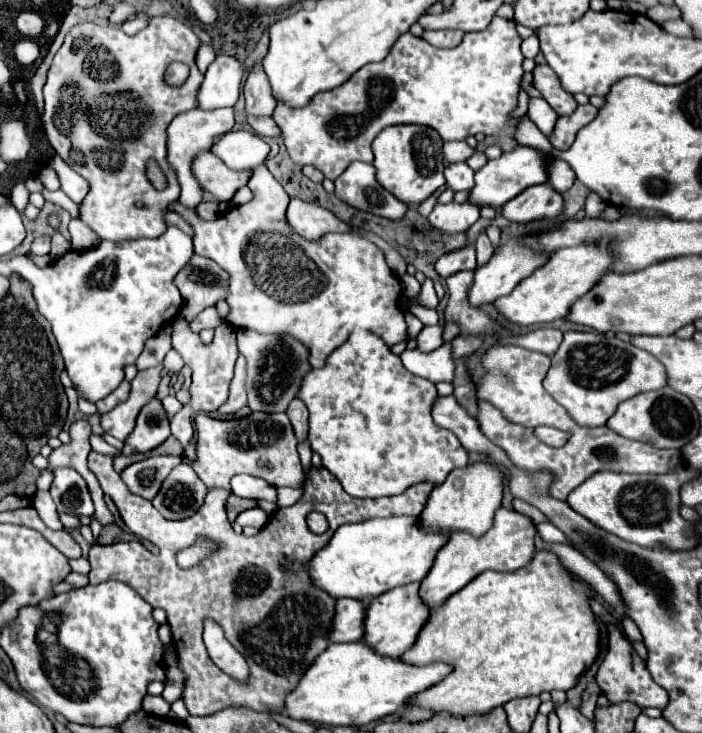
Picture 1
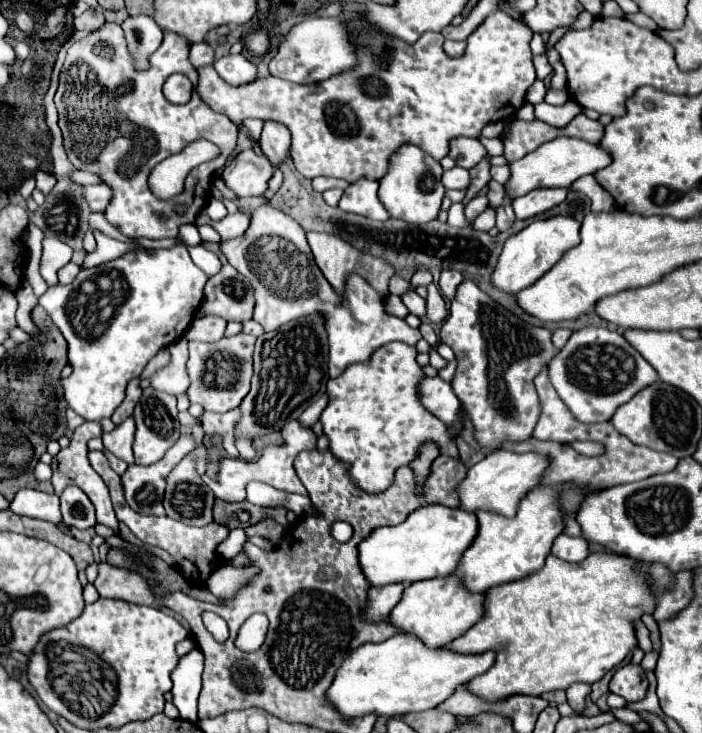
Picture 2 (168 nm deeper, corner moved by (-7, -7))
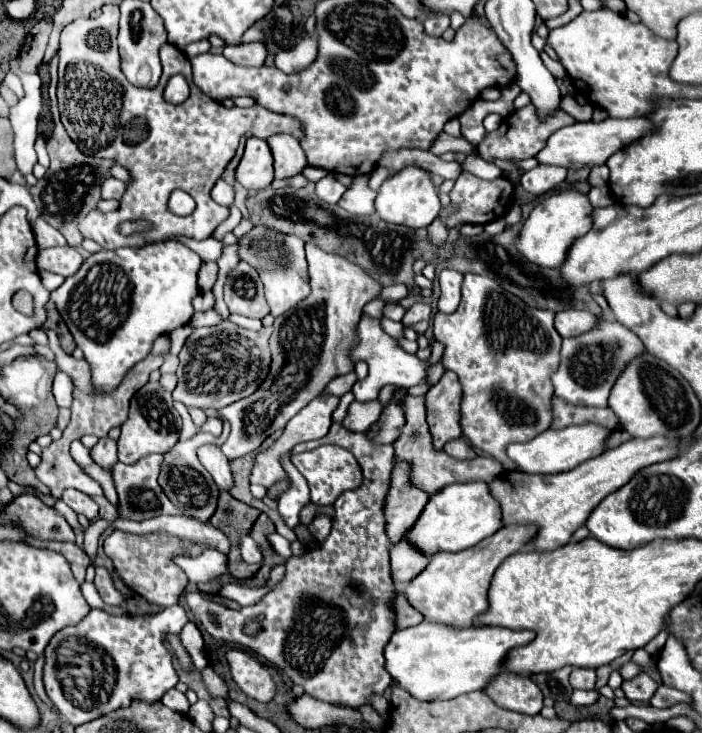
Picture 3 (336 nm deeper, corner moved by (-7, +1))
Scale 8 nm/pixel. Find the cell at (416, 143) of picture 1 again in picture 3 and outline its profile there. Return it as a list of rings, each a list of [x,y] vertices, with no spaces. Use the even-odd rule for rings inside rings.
[[[409,165],[399,173],[395,173],[393,177],[389,177],[377,191],[375,207],[383,221],[395,221],[397,225],[407,225],[413,229],[431,225],[431,221],[439,215],[439,209],[441,209],[439,195],[431,181],[431,175],[427,169],[419,165]]]

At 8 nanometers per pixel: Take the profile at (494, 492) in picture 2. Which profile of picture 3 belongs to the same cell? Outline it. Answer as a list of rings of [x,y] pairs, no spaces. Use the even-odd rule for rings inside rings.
[[[577,425],[577,427],[565,427],[559,431],[543,431],[535,439],[527,443],[511,443],[507,445],[507,457],[513,463],[515,471],[521,473],[541,473],[541,475],[553,475],[553,473],[563,473],[571,471],[579,463],[597,457],[603,453],[603,439],[611,433],[609,429],[603,429],[601,425]]]

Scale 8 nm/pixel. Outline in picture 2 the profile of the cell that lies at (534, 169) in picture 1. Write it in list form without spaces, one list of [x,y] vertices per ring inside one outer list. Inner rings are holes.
[[[557,137],[555,141],[547,141],[537,151],[511,163],[511,179],[505,185],[505,191],[511,199],[515,199],[539,187],[571,187],[571,183],[579,177],[593,175],[609,163],[611,157],[607,157],[607,151],[603,147],[577,137]]]

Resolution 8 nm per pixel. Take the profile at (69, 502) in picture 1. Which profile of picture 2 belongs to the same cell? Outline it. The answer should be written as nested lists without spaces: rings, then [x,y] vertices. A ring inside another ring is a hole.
[[[71,485],[71,487],[67,487],[63,491],[63,495],[61,495],[61,513],[63,513],[65,525],[69,525],[69,527],[89,529],[89,527],[93,527],[97,523],[93,503],[75,485]]]

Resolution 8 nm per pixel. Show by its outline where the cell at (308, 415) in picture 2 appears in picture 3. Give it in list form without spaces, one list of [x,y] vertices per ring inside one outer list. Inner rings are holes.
[[[351,371],[351,373],[347,373],[347,375],[335,377],[321,393],[323,393],[323,395],[335,395],[335,397],[341,397],[341,395],[345,395],[347,391],[351,391],[351,387],[353,387],[355,381],[357,381],[357,377],[355,377],[355,373]]]

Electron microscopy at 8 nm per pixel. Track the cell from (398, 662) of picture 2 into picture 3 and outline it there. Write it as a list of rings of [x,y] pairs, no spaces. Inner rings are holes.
[[[419,623],[413,627],[397,629],[389,643],[385,645],[385,671],[391,675],[393,683],[411,697],[419,701],[437,701],[437,699],[453,699],[469,691],[479,691],[495,673],[503,669],[503,659],[509,649],[525,645],[533,639],[531,631],[511,631],[505,627],[467,627],[467,629],[453,629],[453,627],[443,627],[437,623]]]

